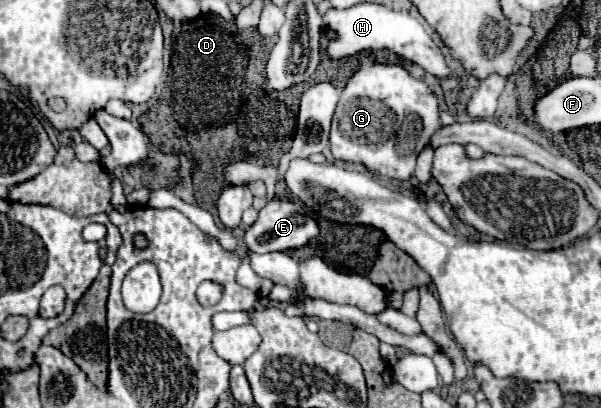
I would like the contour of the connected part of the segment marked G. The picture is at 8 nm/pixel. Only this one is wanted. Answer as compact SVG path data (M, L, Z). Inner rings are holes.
M362 55L358 69L340 95L332 119L330 149L338 161L364 165L382 177L406 181L414 175L418 153L440 129L438 99L422 79L412 77L402 65L374 63L370 55Z

